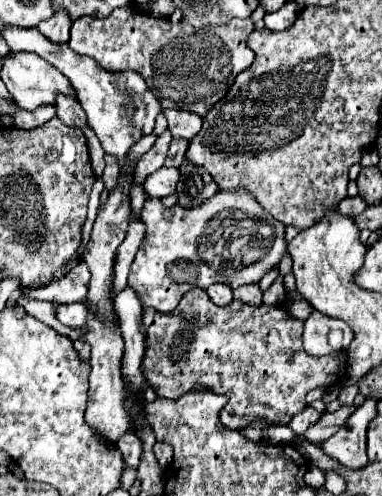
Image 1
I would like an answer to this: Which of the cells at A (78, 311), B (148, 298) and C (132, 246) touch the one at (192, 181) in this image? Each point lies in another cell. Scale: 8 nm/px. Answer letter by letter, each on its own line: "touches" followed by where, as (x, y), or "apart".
A: apart
B: touches (199, 204)
C: apart

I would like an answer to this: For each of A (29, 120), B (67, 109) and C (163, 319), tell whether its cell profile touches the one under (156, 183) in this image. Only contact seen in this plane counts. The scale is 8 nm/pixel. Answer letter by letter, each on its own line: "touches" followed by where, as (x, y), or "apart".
A: apart
B: apart
C: apart

